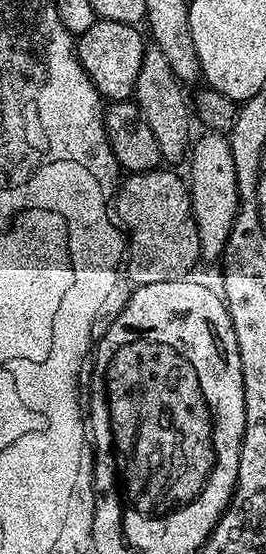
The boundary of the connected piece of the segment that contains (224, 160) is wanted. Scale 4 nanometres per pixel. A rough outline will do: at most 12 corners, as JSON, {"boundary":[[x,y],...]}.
{"boundary":[[227,137],[190,150],[200,257],[221,257],[240,207]]}

